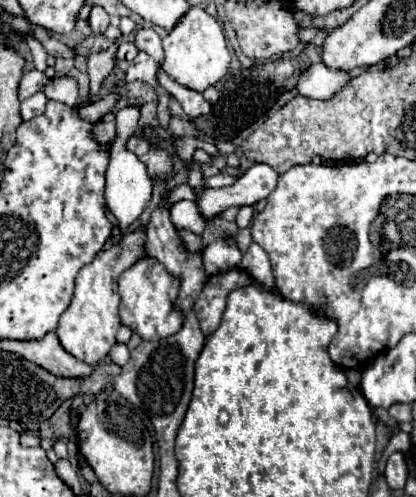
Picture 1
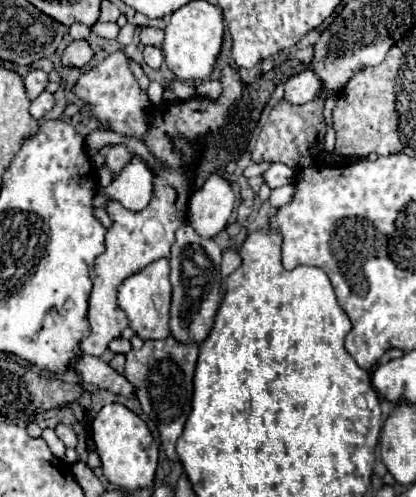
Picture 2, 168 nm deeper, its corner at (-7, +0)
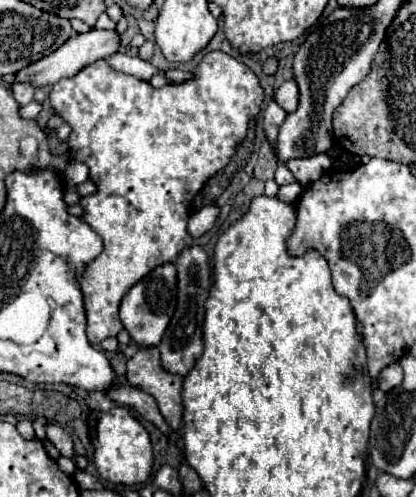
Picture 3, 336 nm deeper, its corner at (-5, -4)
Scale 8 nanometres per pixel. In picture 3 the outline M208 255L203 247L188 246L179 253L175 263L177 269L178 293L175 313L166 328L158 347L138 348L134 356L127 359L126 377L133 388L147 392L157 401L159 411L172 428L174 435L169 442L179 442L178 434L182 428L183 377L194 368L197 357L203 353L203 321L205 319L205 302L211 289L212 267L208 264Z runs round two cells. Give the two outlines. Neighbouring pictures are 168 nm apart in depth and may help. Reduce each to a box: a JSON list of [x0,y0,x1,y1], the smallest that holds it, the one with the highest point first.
[[158,246,212,375],[125,347,184,444]]

